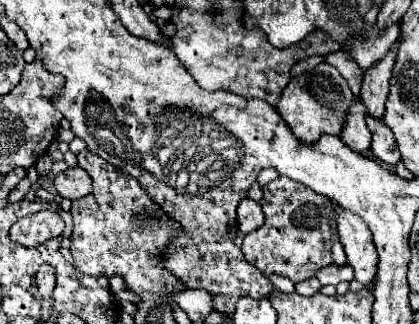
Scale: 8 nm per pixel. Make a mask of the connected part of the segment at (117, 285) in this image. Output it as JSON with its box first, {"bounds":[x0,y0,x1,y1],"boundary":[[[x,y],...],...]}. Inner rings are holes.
{"bounds":[109,277,135,301],"boundary":[[[111,277],[111,279],[109,279],[109,285],[111,285],[111,293],[113,293],[115,297],[123,299],[123,301],[129,301],[129,299],[135,297],[135,295],[129,295],[129,293],[125,291],[125,283],[123,283],[121,277]]]}

